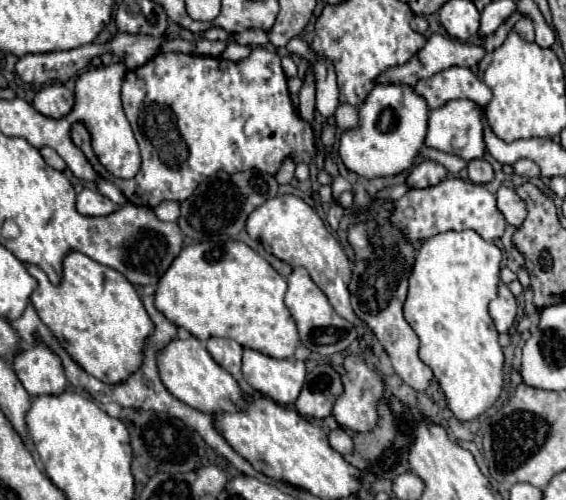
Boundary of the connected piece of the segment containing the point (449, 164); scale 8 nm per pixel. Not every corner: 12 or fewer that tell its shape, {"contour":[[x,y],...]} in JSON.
{"contour":[[423,149],[423,157],[439,161],[449,173],[459,173],[469,161]]}

